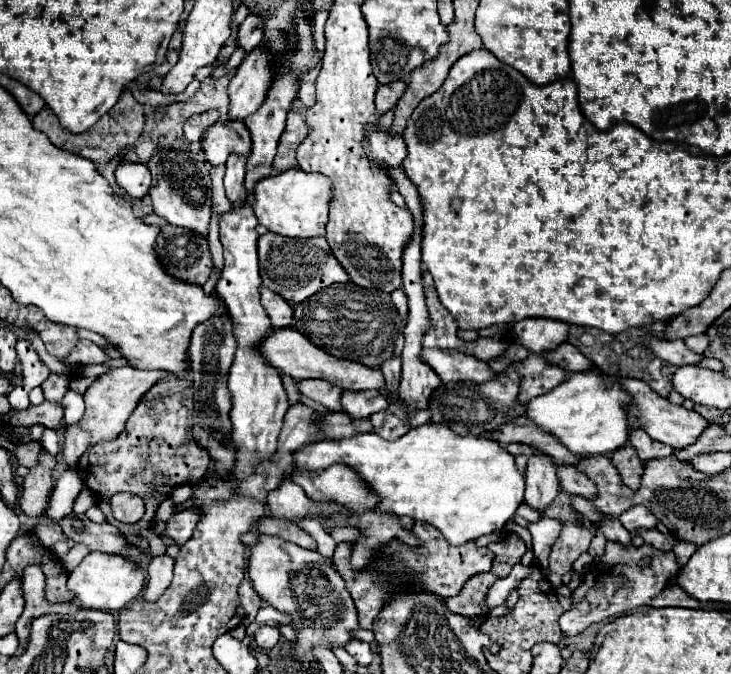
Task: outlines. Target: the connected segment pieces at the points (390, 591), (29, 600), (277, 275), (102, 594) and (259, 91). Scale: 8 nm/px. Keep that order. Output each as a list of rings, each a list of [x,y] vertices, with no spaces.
[[[445,538],[421,540],[417,548],[401,544],[401,540],[391,540],[375,552],[375,556],[369,560],[369,564],[363,570],[351,568],[351,554],[353,554],[351,542],[337,544],[333,554],[333,564],[345,580],[345,586],[357,606],[361,628],[365,630],[373,630],[373,624],[381,608],[393,596],[413,594],[413,592],[429,592],[439,598],[455,596],[473,574],[489,572],[491,560],[493,560],[493,554],[489,548],[479,548],[475,542],[451,546]]]
[[[31,564],[29,568],[25,568],[23,572],[23,596],[25,596],[25,610],[21,614],[21,618],[17,620],[17,636],[19,636],[19,650],[15,652],[17,656],[23,652],[23,646],[29,638],[29,626],[31,620],[41,616],[41,614],[63,614],[74,615],[78,612],[79,607],[75,602],[49,604],[45,600],[45,574],[43,568],[39,564]]]
[[[263,234],[259,236],[259,266],[261,266],[261,280],[265,288],[277,292],[289,304],[299,304],[305,298],[313,296],[317,290],[331,286],[335,282],[349,282],[349,274],[337,258],[333,256],[327,240],[323,236],[315,238],[285,238],[279,234]]]
[[[91,552],[87,554],[81,564],[69,572],[67,578],[67,588],[75,594],[79,604],[89,610],[105,610],[105,612],[117,612],[125,608],[143,588],[143,574],[141,570],[129,562],[123,556],[113,556],[113,554],[101,554],[101,552]]]
[[[257,46],[249,52],[237,74],[229,82],[229,112],[227,120],[245,120],[263,104],[267,88],[273,80],[273,56]]]

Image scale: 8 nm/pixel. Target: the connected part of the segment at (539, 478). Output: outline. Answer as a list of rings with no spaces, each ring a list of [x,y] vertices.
[[[531,456],[525,470],[525,504],[531,506],[539,516],[557,498],[559,480],[555,476],[555,464],[543,456]]]

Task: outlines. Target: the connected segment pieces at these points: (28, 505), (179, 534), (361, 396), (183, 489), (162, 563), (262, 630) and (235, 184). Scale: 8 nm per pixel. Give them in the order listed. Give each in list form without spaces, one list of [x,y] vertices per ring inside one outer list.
[[[41,452],[39,464],[33,466],[21,482],[19,506],[31,520],[41,520],[41,516],[45,516],[45,508],[53,492],[53,468],[55,458],[51,458],[47,452]]]
[[[187,508],[179,510],[177,514],[171,516],[169,522],[165,522],[165,536],[173,540],[173,544],[183,546],[191,538],[197,522],[199,522],[197,510],[187,510]]]
[[[361,390],[361,392],[343,392],[341,394],[343,412],[353,418],[367,418],[373,412],[381,412],[389,406],[389,398],[377,390]]]
[[[181,484],[181,486],[173,488],[173,492],[171,492],[171,500],[175,504],[181,504],[181,502],[185,502],[189,498],[191,498],[191,486],[189,484]]]
[[[167,554],[163,556],[155,556],[149,564],[149,584],[145,588],[143,598],[145,600],[157,600],[161,596],[161,592],[165,592],[165,588],[171,584],[173,578],[173,564],[175,560]]]
[[[259,626],[259,628],[255,630],[253,638],[255,638],[257,648],[259,648],[259,650],[265,650],[265,648],[273,648],[273,646],[279,642],[281,634],[279,634],[279,630],[277,630],[275,626]]]
[[[229,156],[227,160],[227,172],[225,172],[225,192],[233,208],[239,208],[239,204],[247,202],[247,190],[243,186],[245,180],[245,158],[239,156]]]

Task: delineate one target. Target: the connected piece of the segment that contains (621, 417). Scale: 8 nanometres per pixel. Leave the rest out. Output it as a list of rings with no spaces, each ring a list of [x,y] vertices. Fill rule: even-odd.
[[[577,372],[563,380],[547,394],[535,396],[527,402],[527,418],[543,432],[557,438],[569,452],[577,456],[607,454],[627,444],[629,422],[625,404],[629,396],[617,386],[613,378],[593,372]]]

